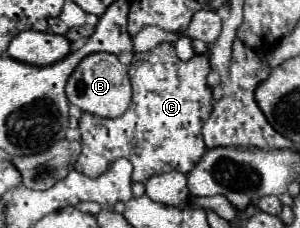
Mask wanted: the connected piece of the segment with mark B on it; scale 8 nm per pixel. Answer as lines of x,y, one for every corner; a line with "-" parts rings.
97,52
83,58
67,82
67,98
83,112
105,118
121,116
131,104
131,82
129,82
127,66
121,64
115,54
105,54
105,52

